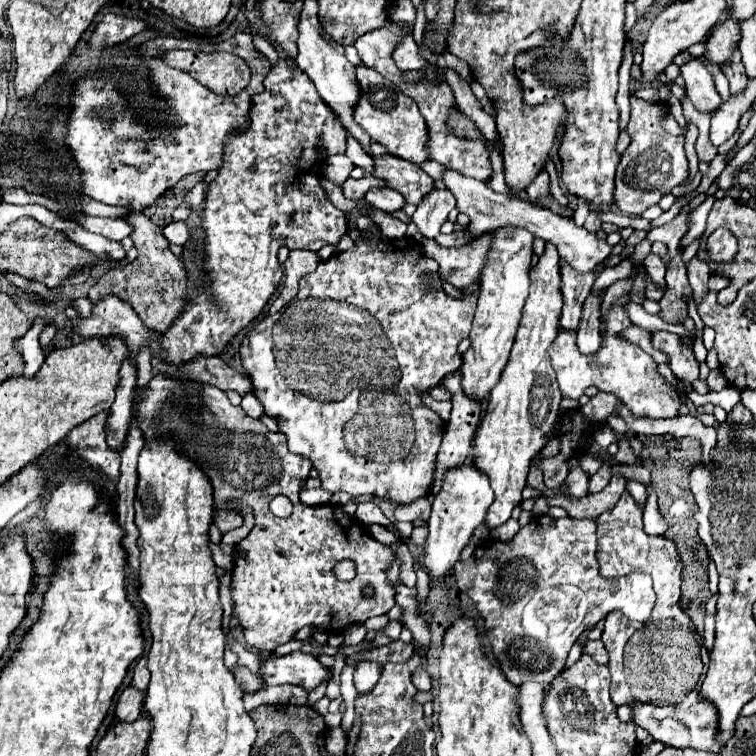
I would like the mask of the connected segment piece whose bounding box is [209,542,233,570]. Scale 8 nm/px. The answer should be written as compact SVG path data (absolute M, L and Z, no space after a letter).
M209 542L209 548L211 548L211 552L213 552L213 560L215 560L215 564L219 566L219 568L223 568L223 570L231 570L231 558L229 556L225 556L223 552L221 552L221 548L217 546L217 544L213 544L213 542Z

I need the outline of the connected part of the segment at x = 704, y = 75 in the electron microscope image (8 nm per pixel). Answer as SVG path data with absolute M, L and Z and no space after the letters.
M697 58L681 64L681 76L685 80L685 92L701 112L711 112L721 106L721 98L715 90L713 76L705 68L705 64Z

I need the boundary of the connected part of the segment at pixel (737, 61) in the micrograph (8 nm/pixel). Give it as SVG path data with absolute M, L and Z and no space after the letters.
M735 52L731 56L731 62L723 68L723 74L727 76L729 84L731 84L731 94L739 94L743 92L743 88L747 88L749 84L749 78L745 74L745 68L743 68L743 62L741 62L741 54Z

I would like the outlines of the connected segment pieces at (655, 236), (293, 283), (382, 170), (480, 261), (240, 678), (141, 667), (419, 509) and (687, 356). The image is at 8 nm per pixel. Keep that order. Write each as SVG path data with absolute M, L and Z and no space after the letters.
M689 212L679 214L679 216L675 216L671 222L667 222L665 226L661 226L661 228L651 228L651 230L647 232L647 240L649 240L649 242L659 240L659 242L663 242L663 244L669 248L669 252L667 252L667 258L669 258L669 260L671 260L675 254L679 254L679 240L681 240L681 236L687 232L687 216L689 216Z
M291 250L289 258L285 260L285 286L281 288L281 294L275 298L275 302L269 308L269 314L279 312L287 302L291 302L297 296L299 280L307 274L311 274L319 264L319 256L313 250Z
M371 150L371 154L375 160L375 176L379 176L385 182L385 186L401 192L401 196L409 204L419 204L421 198L435 188L433 178L427 176L417 164L397 158L389 152L375 154Z
M487 232L477 240L459 248L439 248L433 240L421 240L421 248L429 258L439 262L439 272L457 288L467 288L481 280L483 268L487 266L487 254L495 232Z
M239 664L235 666L235 680L241 684L243 692L247 692L247 694L255 694L261 688L265 688L263 680L257 674L253 674L251 670L247 670L245 666L239 666Z
M147 656L141 657L134 667L134 675L131 685L139 690L145 691L150 680L150 672L147 668Z
M429 494L426 497L415 500L413 504L409 504L409 506L397 506L397 508L395 508L395 518L397 518L397 520L407 520L407 522L413 522L413 520L417 520L417 518L427 520L427 518L429 518L429 512L431 512L433 499L434 495Z
M659 331L651 334L653 348L661 350L669 358L669 368L673 370L675 378L681 382L693 384L699 378L699 364L693 356L693 350L685 346L679 336L667 331Z

